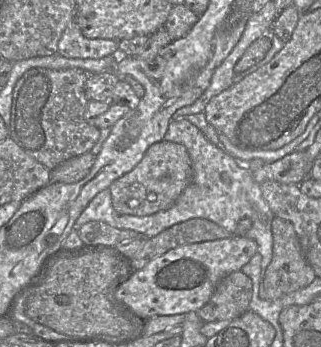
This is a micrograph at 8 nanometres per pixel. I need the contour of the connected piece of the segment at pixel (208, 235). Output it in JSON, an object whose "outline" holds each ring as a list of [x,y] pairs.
{"outline":[[[194,218],[173,225],[153,238],[145,239],[141,250],[130,258],[132,268],[140,270],[152,259],[177,247],[230,237],[232,234],[218,224],[203,218]]]}

